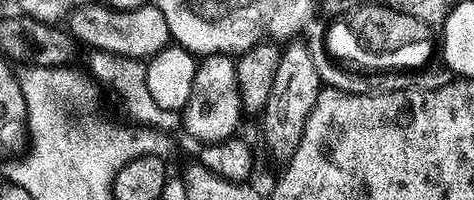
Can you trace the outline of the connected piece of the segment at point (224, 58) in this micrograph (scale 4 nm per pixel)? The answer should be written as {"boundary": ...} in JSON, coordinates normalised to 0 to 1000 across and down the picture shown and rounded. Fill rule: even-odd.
{"boundary":[[[483,270],[430,285],[418,315],[401,500],[386,545],[386,640],[390,620],[392,650],[416,710],[475,700],[502,655],[508,580],[513,585],[513,525],[494,285]]]}

